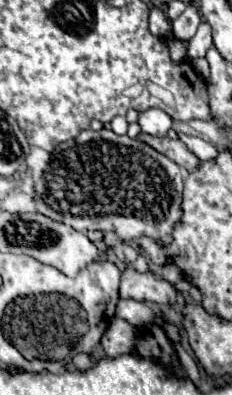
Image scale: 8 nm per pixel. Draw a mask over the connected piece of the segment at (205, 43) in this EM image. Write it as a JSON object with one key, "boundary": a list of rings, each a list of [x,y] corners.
{"boundary":[[[202,23],[196,31],[196,35],[190,39],[190,45],[188,45],[188,57],[190,59],[198,59],[198,57],[206,57],[208,49],[212,47],[212,33],[210,33],[210,25],[208,23]]]}

